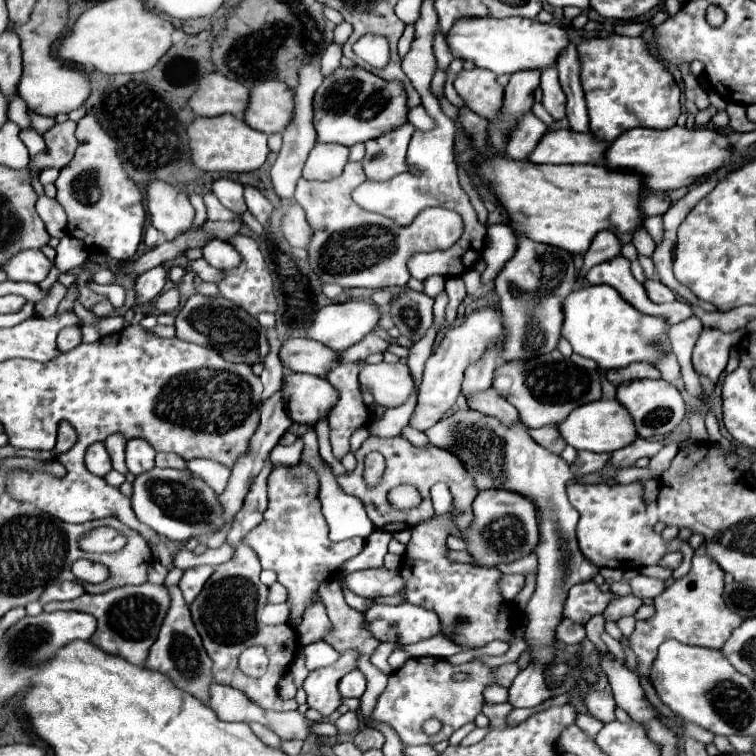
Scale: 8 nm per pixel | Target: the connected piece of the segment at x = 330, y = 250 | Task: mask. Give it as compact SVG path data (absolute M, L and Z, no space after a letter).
M348 163L344 173L332 181L300 179L296 183L294 199L304 207L314 229L308 245L310 267L324 283L338 283L340 287L404 287L410 279L408 259L416 253L450 249L460 239L464 225L458 213L442 207L424 209L414 223L406 227L396 225L384 215L364 211L350 197L352 189L364 179L360 163Z

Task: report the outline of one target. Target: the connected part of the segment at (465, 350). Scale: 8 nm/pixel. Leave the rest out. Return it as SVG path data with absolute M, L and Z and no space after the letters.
M486 305L482 309L476 309L474 313L470 313L462 325L452 327L444 333L444 337L440 339L438 347L434 349L434 353L428 357L426 367L424 367L424 379L420 385L420 393L418 393L418 405L414 409L414 415L410 419L410 425L418 431L426 431L432 425L436 425L440 421L440 417L452 409L454 401L460 395L460 383L464 379L464 371L468 365L472 365L474 361L480 361L480 357L484 357L484 353L488 351L490 345L502 349L504 345L504 319L500 309Z

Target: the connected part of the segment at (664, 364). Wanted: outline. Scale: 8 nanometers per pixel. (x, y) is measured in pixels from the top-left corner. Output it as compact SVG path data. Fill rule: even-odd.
M668 353L668 355L666 355L662 361L658 361L656 365L658 365L658 369L660 369L664 381L672 383L674 379L680 379L680 365L678 365L674 353Z

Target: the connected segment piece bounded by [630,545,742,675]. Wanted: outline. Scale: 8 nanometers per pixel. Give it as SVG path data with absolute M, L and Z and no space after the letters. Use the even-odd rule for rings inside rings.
M700 545L694 551L690 573L682 579L676 579L660 597L654 599L656 615L648 621L636 621L636 629L630 635L630 645L640 661L640 665L638 665L640 673L648 675L660 643L664 643L668 639L676 639L684 645L722 649L722 645L730 637L732 629L742 623L740 615L726 609L722 591L724 591L724 571L720 569L720 565L716 565L712 561L712 557L708 557L706 547Z

